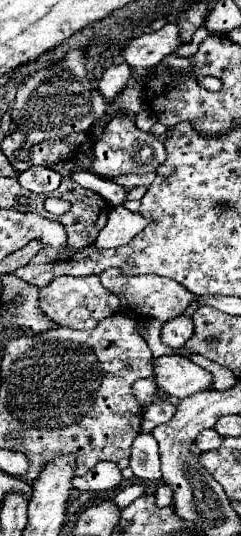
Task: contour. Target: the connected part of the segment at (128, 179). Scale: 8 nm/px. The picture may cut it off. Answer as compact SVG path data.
M147 172L147 174L121 174L111 178L111 182L117 182L123 188L135 188L135 186L149 186L151 180L155 178L155 172Z

